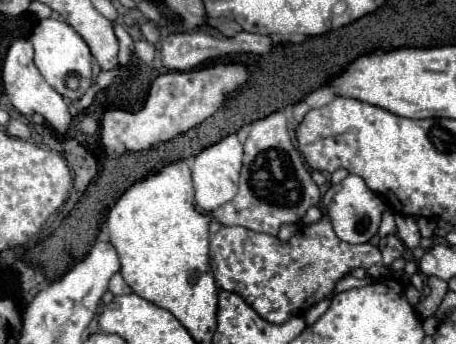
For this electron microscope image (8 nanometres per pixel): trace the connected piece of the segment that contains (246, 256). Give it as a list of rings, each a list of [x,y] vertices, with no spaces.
[[[323,216],[319,222],[315,222],[311,226],[303,226],[299,232],[293,234],[293,238],[287,244],[281,244],[275,236],[257,234],[257,232],[251,232],[247,228],[223,226],[217,234],[211,236],[209,248],[211,248],[209,250],[209,262],[211,262],[211,270],[213,270],[217,284],[223,290],[241,294],[245,298],[245,302],[261,318],[265,318],[267,322],[273,322],[273,324],[283,324],[287,318],[307,312],[319,300],[331,298],[335,282],[339,278],[343,278],[345,274],[349,274],[353,268],[363,268],[375,280],[391,274],[391,270],[381,262],[381,252],[375,246],[371,246],[371,244],[357,244],[357,246],[343,244],[343,240],[339,240],[335,236],[327,216]]]

